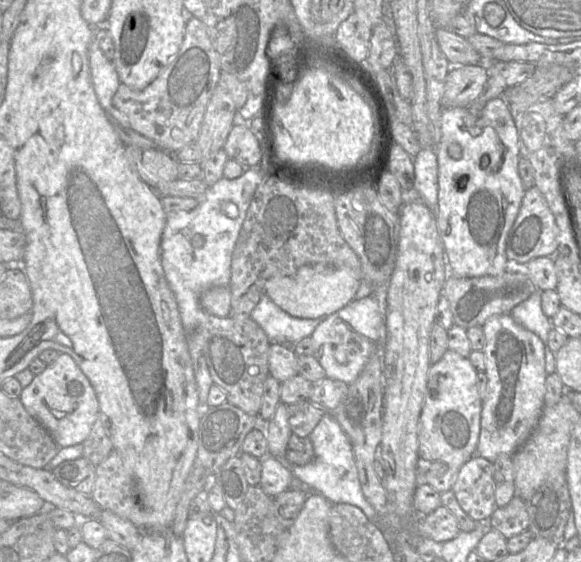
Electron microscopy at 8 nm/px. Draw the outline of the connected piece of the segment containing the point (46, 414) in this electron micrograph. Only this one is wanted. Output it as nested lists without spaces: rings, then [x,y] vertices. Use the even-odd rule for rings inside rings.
[[[64,353],[22,389],[20,400],[26,411],[51,434],[60,448],[83,443],[100,413],[96,393],[74,359]]]

